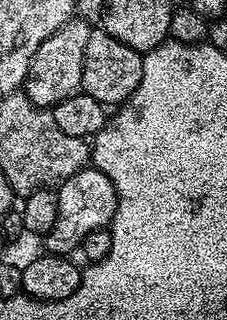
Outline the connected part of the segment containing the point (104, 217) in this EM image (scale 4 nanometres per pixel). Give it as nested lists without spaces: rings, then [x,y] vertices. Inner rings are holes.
[[[84,166],[77,174],[73,174],[64,184],[58,185],[57,222],[45,233],[46,251],[52,256],[67,256],[78,249],[83,239],[93,230],[107,228],[117,210],[117,194],[113,190],[113,182],[101,174],[94,166]]]

